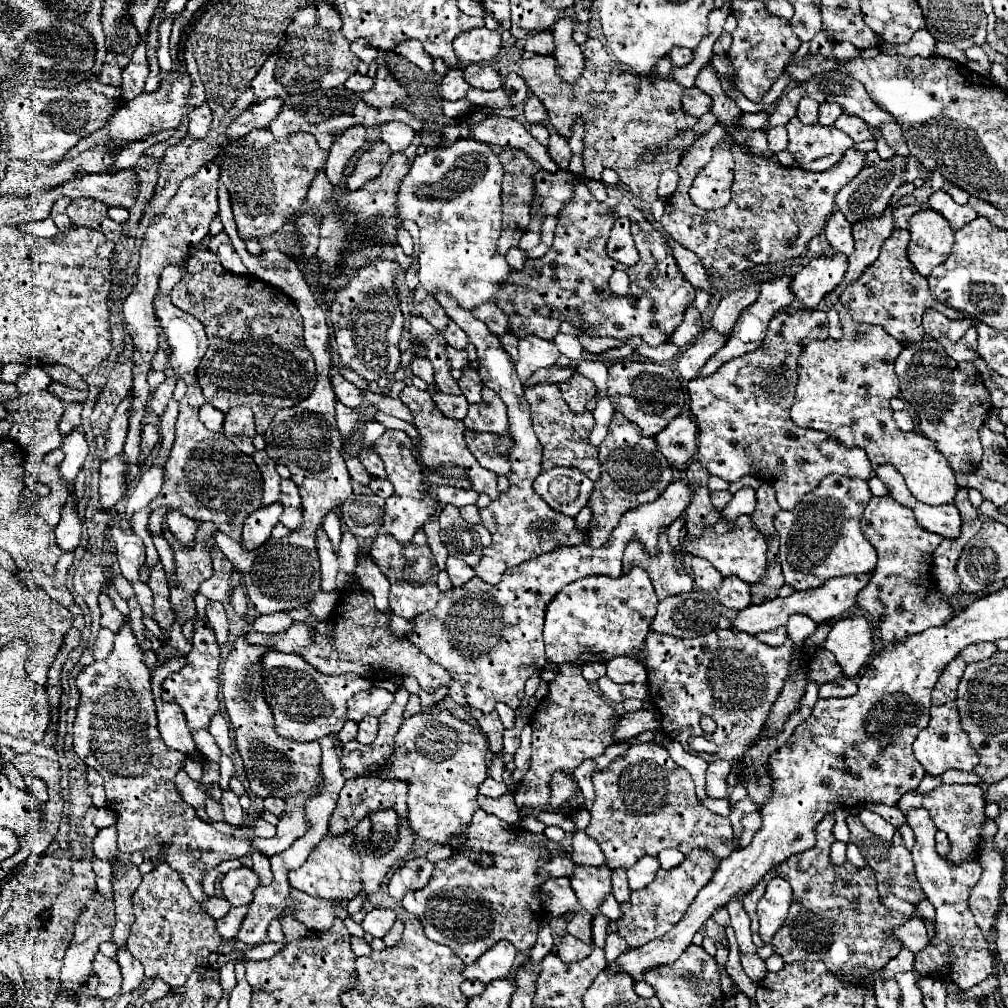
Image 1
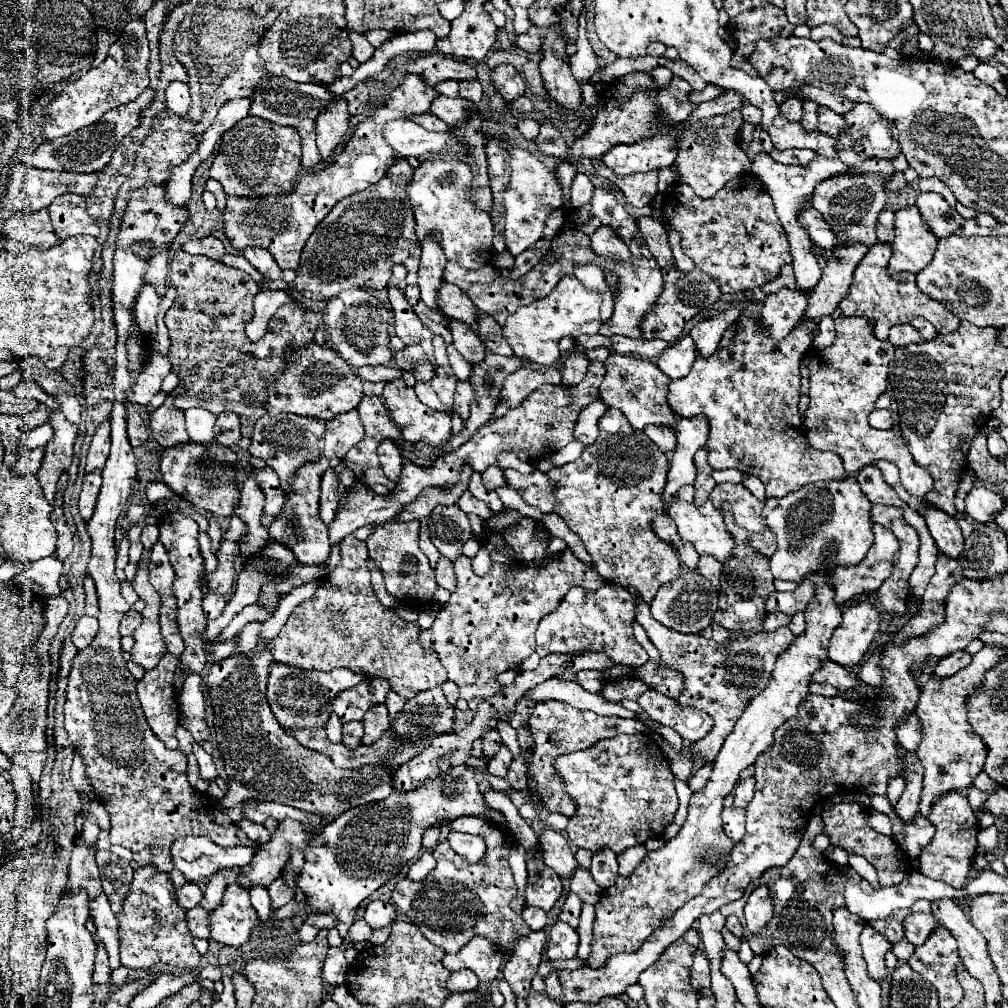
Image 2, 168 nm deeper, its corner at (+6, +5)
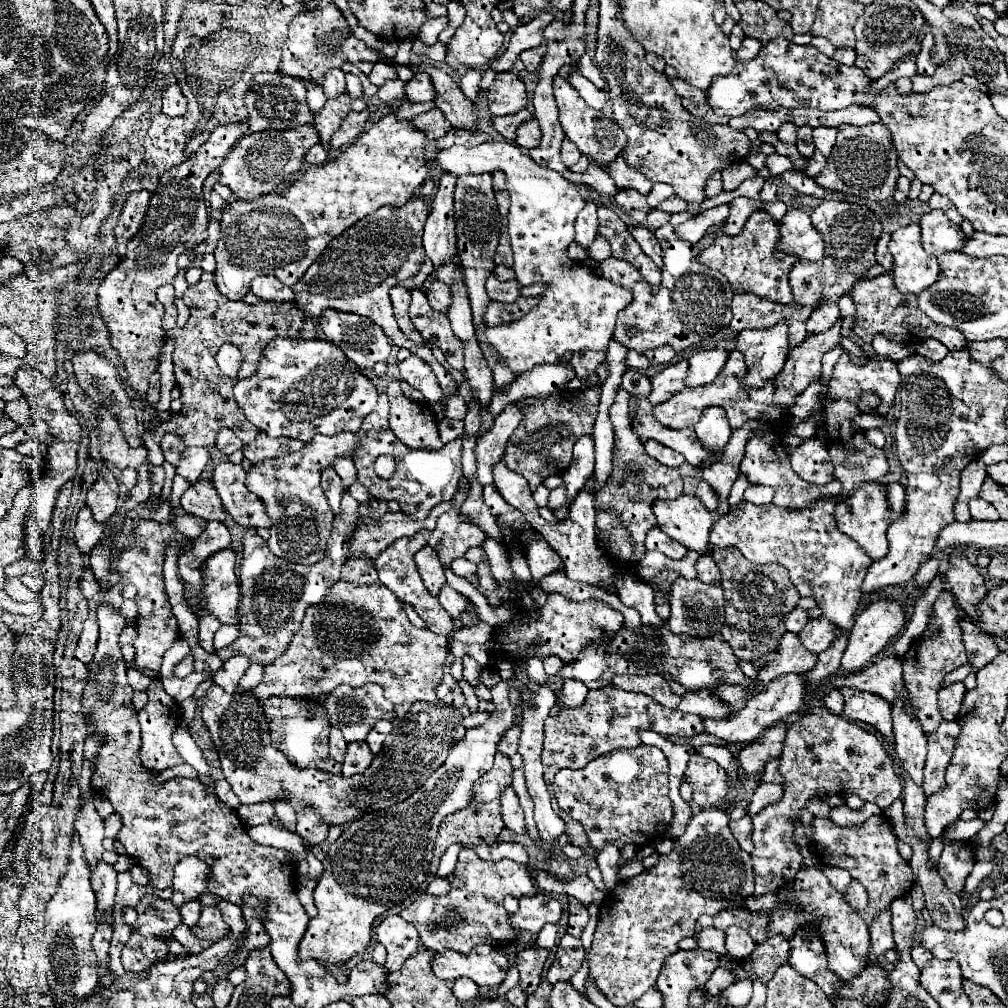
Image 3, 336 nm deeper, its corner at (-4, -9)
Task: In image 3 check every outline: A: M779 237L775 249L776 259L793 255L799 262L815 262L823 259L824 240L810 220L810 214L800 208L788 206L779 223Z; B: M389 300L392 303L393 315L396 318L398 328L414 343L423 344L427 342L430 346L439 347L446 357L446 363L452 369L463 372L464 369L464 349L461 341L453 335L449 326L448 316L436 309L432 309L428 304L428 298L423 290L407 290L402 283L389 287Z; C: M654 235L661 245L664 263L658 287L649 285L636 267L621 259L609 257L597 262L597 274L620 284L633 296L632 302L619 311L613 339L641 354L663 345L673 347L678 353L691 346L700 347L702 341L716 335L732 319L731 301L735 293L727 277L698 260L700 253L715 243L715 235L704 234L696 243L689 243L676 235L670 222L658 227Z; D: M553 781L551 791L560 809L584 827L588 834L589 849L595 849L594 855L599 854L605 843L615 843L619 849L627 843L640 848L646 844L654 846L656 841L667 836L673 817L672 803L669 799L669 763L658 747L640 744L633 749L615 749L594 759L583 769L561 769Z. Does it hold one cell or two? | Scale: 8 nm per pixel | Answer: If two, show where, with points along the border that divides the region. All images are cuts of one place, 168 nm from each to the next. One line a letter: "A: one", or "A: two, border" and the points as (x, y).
A: one
B: two, border (411, 290), (408, 299), (408, 317), (415, 330), (425, 341)
C: one
D: one

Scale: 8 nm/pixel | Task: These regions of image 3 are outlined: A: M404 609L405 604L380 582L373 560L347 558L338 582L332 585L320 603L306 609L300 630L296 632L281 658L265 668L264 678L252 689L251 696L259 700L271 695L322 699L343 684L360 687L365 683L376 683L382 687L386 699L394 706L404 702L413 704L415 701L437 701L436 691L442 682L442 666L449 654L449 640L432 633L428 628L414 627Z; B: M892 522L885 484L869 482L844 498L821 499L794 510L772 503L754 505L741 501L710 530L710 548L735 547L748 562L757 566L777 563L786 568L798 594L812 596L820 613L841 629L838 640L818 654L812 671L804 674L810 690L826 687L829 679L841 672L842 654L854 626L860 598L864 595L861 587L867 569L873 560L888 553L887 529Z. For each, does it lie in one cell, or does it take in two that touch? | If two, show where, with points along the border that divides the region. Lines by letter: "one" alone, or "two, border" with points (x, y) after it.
A: one
B: two, border (838, 499), (833, 512), (837, 527), (851, 537), (873, 559)

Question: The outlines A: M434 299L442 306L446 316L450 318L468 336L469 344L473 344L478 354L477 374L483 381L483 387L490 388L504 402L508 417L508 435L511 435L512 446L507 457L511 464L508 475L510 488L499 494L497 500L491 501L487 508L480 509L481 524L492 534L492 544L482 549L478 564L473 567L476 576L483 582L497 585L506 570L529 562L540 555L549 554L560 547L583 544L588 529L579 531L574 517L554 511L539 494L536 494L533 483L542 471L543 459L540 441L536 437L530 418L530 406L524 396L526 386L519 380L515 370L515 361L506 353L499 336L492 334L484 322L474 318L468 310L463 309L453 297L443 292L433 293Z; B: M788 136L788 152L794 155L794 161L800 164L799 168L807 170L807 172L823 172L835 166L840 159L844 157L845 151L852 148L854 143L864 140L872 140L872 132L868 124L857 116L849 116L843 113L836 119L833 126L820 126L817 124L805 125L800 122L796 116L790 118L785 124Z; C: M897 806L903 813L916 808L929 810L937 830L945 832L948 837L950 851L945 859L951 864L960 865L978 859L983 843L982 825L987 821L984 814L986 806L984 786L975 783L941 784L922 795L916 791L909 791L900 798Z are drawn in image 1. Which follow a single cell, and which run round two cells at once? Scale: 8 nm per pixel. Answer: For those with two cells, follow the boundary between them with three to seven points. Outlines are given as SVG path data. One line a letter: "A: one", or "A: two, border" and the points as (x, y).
A: one
B: two, border (833, 125), (843, 131), (854, 142)
C: one

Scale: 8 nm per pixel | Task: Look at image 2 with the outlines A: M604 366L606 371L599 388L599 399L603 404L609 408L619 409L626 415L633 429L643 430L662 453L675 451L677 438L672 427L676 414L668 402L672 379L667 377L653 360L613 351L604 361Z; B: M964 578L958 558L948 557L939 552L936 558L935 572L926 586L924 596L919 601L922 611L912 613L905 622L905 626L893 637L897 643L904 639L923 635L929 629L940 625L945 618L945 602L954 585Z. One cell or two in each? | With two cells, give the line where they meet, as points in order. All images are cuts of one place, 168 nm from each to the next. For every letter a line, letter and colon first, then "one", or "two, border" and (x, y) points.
A: two, border (671, 427), (650, 423), (643, 430)
B: one

